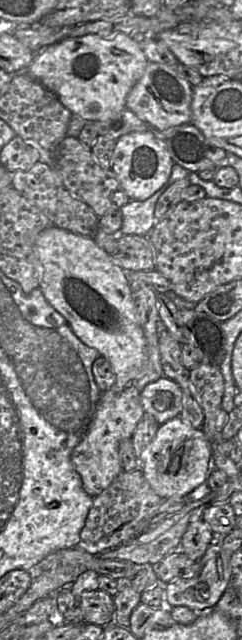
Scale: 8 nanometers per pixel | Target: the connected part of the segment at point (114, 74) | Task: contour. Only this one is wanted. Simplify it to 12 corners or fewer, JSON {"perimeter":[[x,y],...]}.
{"perimeter":[[126,34],[65,38],[25,73],[92,123],[126,109],[147,63]]}

